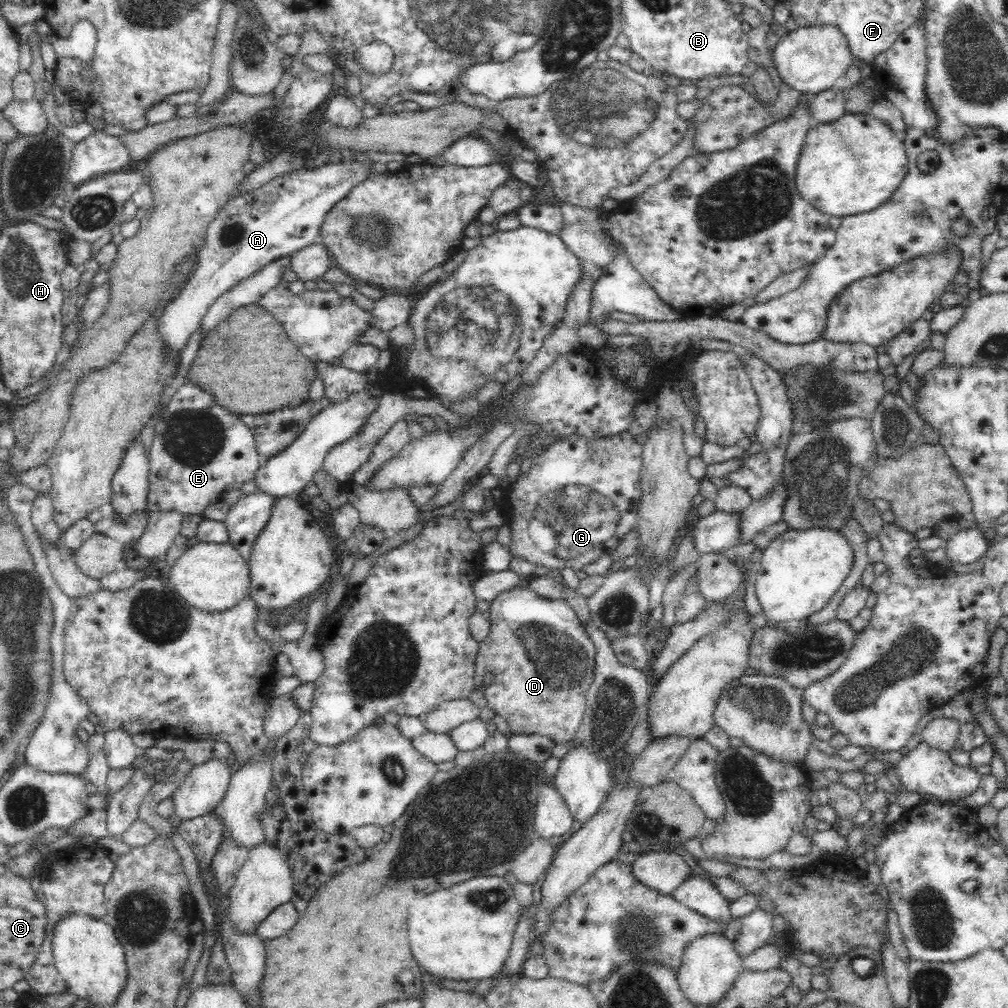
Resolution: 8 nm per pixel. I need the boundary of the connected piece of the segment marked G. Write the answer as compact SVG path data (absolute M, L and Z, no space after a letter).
M622 430L622 432L618 432L618 434L600 436L600 438L586 438L584 434L572 432L572 434L568 434L568 436L562 439L556 438L550 440L549 443L545 444L545 448L540 449L540 452L528 463L530 463L528 472L520 472L515 481L506 484L504 486L504 495L502 495L504 499L502 507L505 514L505 525L510 528L510 545L508 552L512 557L522 558L535 567L545 567L546 569L557 569L559 571L569 568L576 572L584 570L584 568L592 564L591 562L594 562L597 558L614 553L614 550L619 546L624 536L635 528L641 502L640 478L642 444L636 443L634 436L629 431Z

